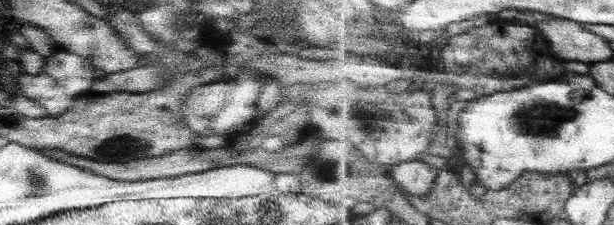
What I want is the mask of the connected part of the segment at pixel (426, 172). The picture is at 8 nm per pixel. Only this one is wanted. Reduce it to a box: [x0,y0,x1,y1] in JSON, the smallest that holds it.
[387,160,439,197]

